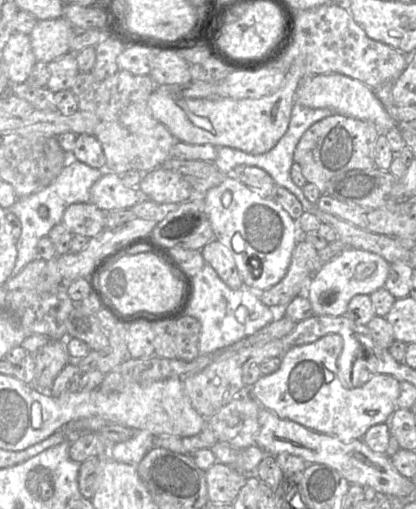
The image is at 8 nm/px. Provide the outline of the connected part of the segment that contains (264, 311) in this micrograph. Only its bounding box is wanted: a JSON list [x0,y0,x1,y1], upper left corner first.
[182,263,278,354]

